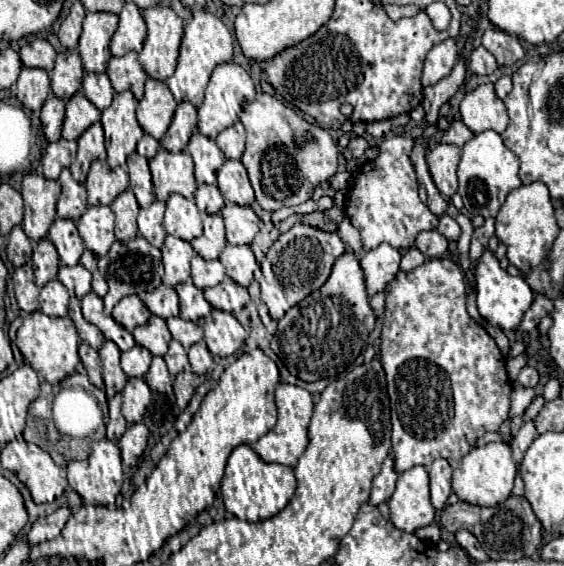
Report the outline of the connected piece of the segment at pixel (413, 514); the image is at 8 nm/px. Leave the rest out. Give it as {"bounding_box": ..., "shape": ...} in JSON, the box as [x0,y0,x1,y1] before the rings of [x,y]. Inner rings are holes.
{"bounding_box":[389,466,435,534],"shape":[[[423,466],[403,472],[389,498],[389,518],[401,532],[415,534],[435,520],[435,508],[429,500],[429,476]]]}

